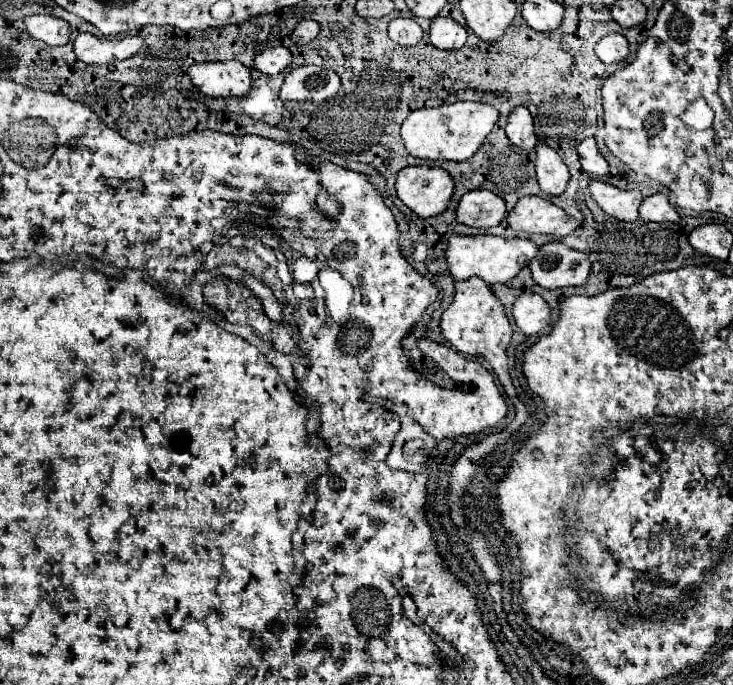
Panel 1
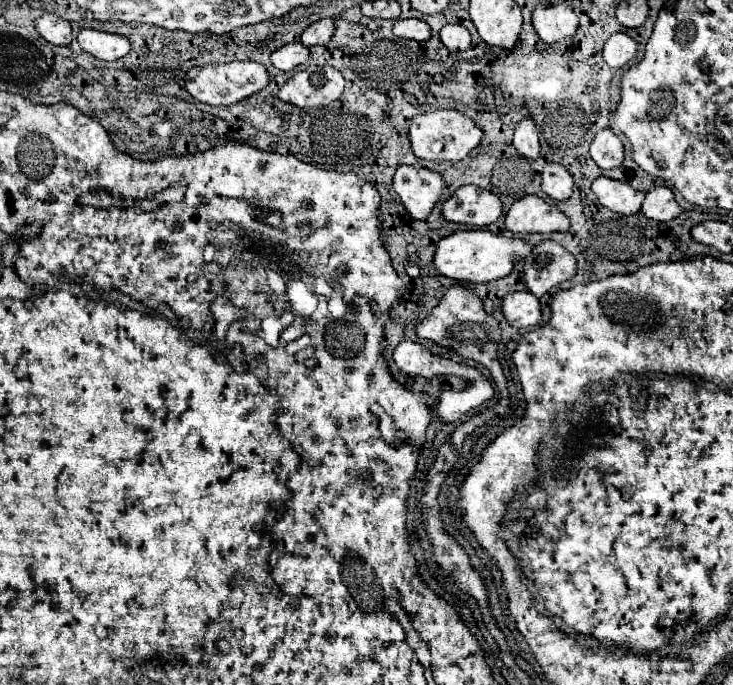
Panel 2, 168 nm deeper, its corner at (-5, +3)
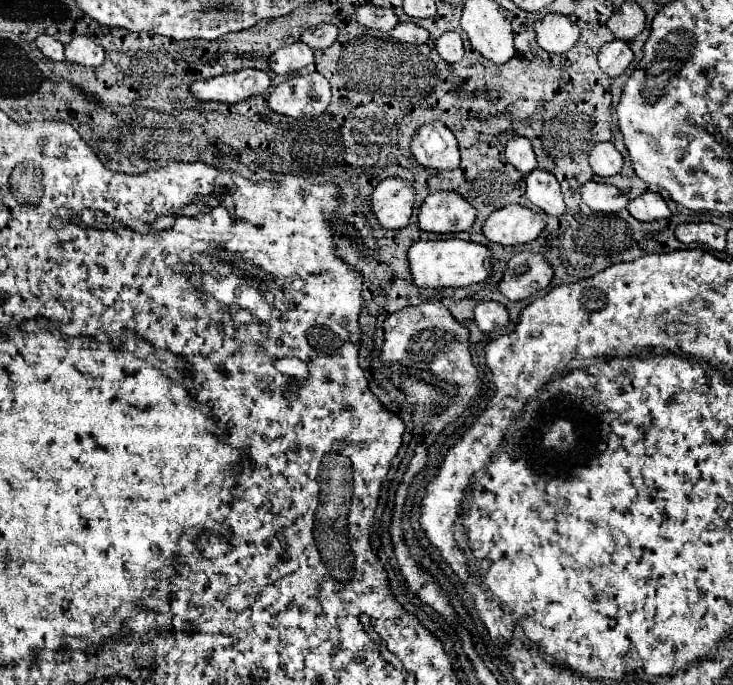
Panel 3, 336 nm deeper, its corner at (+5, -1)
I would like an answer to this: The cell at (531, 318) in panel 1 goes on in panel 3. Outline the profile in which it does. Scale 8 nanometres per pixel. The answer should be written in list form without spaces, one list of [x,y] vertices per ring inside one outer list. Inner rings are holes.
[[[484,301],[474,309],[474,321],[482,331],[490,333],[496,329],[506,329],[510,323],[510,315],[502,303]]]

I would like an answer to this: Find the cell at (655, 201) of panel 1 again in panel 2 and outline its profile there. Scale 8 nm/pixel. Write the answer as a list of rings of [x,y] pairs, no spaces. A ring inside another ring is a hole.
[[[656,187],[646,193],[642,201],[642,213],[656,221],[672,221],[682,213],[682,209],[674,199],[672,189]]]

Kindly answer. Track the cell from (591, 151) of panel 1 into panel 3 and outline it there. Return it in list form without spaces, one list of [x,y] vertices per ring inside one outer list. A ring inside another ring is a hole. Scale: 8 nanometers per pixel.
[[[604,141],[604,143],[596,143],[594,149],[590,151],[590,167],[598,177],[610,177],[620,173],[624,165],[622,155],[616,151],[614,143]]]

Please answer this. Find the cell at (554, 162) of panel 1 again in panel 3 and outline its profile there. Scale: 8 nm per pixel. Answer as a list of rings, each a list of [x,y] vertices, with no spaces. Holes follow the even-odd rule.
[[[534,169],[528,177],[526,177],[526,197],[540,207],[544,213],[548,215],[562,215],[566,211],[564,201],[562,201],[562,193],[560,193],[560,185],[556,181],[556,177],[548,171],[540,171]]]

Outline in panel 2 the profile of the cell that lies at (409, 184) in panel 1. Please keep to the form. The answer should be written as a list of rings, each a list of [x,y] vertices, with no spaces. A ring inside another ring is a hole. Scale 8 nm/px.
[[[402,165],[394,173],[392,189],[398,193],[404,209],[412,219],[426,219],[442,195],[444,181],[440,173]]]

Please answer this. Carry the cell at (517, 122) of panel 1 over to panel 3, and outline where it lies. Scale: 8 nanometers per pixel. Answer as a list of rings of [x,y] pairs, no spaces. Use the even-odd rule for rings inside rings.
[[[516,137],[506,145],[506,159],[522,173],[530,173],[536,167],[536,157],[532,145],[526,137]]]

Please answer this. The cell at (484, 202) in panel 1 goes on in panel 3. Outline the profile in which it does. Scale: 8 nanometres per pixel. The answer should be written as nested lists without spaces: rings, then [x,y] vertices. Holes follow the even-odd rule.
[[[438,191],[424,199],[418,225],[432,233],[468,231],[476,221],[478,211],[456,191]]]

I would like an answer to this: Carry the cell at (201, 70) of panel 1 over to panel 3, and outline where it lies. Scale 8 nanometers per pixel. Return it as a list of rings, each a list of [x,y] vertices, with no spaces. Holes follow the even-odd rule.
[[[240,69],[234,73],[224,73],[212,79],[194,81],[188,91],[194,99],[202,103],[238,103],[252,95],[264,93],[270,87],[268,73],[260,69]]]

